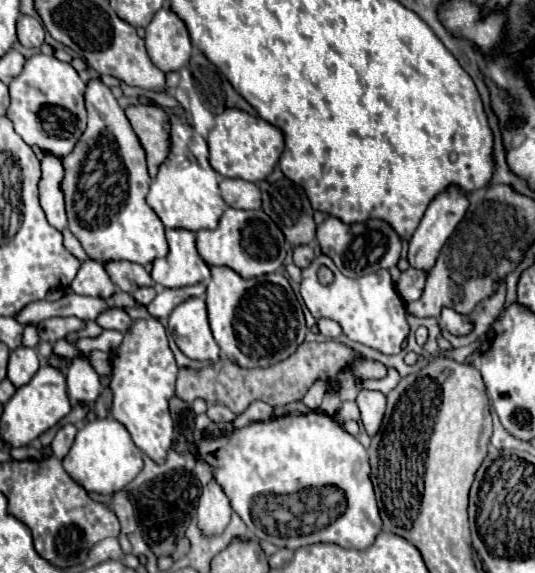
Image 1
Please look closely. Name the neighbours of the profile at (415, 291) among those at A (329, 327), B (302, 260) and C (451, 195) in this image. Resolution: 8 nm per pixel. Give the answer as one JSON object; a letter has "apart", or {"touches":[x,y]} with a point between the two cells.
{"A":"apart","B":"apart","C":{"touches":[418,269]}}

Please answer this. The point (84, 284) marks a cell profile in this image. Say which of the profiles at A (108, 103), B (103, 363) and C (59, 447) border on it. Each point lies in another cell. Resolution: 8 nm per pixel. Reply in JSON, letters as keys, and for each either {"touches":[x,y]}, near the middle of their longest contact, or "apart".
{"A":{"touches":[95,260]},"B":"apart","C":"apart"}

